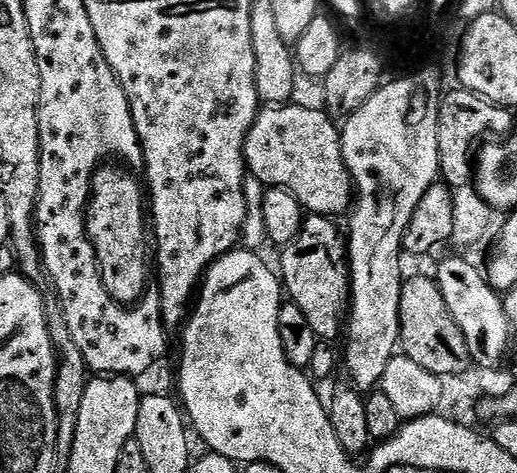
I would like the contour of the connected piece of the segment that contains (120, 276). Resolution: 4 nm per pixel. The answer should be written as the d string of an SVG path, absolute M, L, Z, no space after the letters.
M107 162L94 173L90 180L90 199L86 205L86 236L94 247L94 259L100 269L104 290L117 304L137 304L148 290L146 284L150 272L146 266L146 240L148 244L148 208L144 203L144 188L134 176L133 171L119 166L114 162Z

